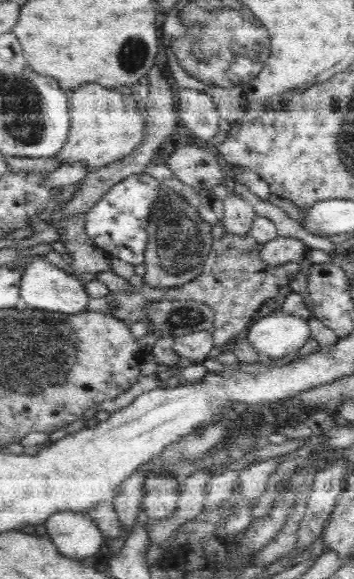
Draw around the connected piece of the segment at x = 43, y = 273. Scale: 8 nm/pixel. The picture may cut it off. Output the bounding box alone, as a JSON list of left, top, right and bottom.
[19,257,92,315]

